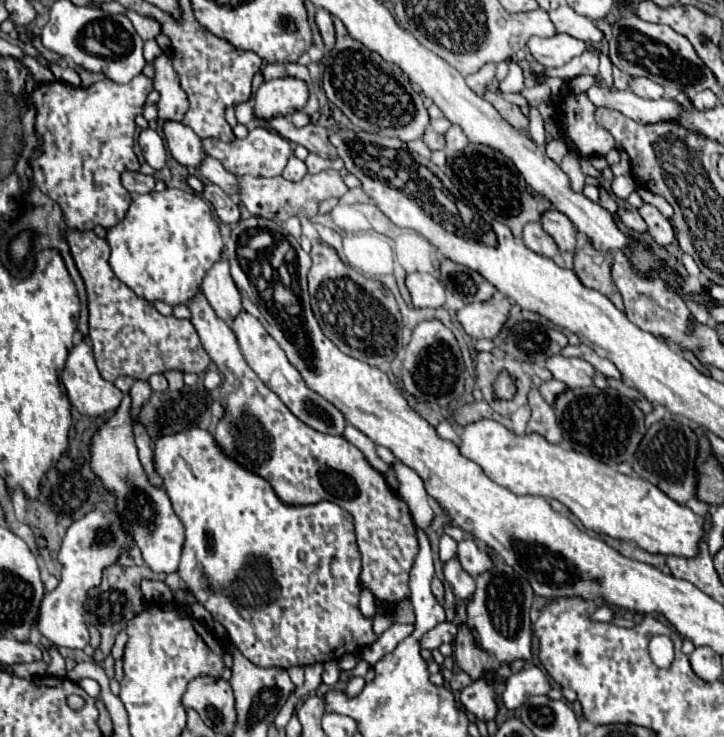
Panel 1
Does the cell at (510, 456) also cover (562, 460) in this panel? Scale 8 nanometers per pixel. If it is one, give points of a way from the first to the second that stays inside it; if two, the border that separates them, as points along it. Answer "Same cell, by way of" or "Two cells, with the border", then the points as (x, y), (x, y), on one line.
Same cell, by way of (536, 447)

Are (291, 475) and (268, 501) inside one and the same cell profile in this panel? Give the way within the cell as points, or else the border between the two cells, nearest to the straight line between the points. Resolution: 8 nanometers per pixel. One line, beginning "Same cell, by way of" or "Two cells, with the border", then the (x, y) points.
Two cells, with the border (255, 475), (266, 479), (271, 484), (273, 491), (275, 491), (275, 495), (278, 495), (283, 503), (301, 506)

